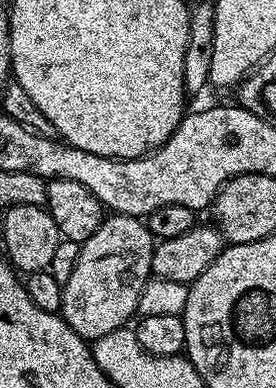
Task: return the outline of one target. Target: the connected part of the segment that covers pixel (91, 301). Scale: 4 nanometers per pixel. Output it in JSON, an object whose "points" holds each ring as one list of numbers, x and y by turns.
{"points":[[119,215,105,216,98,231,81,244,78,263,64,285,60,313,85,341,91,343,109,331,123,329,137,316,138,295,152,277,153,244,152,233,141,218]]}

